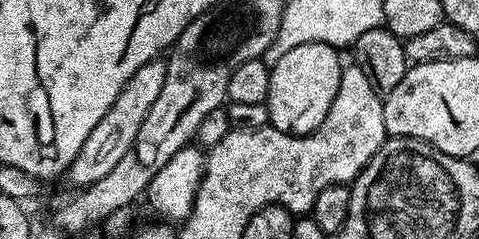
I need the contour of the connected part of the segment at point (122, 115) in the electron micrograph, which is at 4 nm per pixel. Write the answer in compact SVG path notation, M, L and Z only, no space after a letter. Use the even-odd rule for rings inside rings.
M159 58L140 66L140 70L136 70L136 74L132 74L128 82L124 82L124 90L116 94L116 102L112 102L108 114L104 114L104 118L96 122L92 134L88 134L84 146L80 146L76 158L70 164L68 177L75 184L75 189L84 190L89 184L100 182L104 174L116 170L116 162L120 162L120 158L128 154L132 142L136 142L136 133L140 131L144 118L148 118L148 110L152 110L165 81L166 60Z

